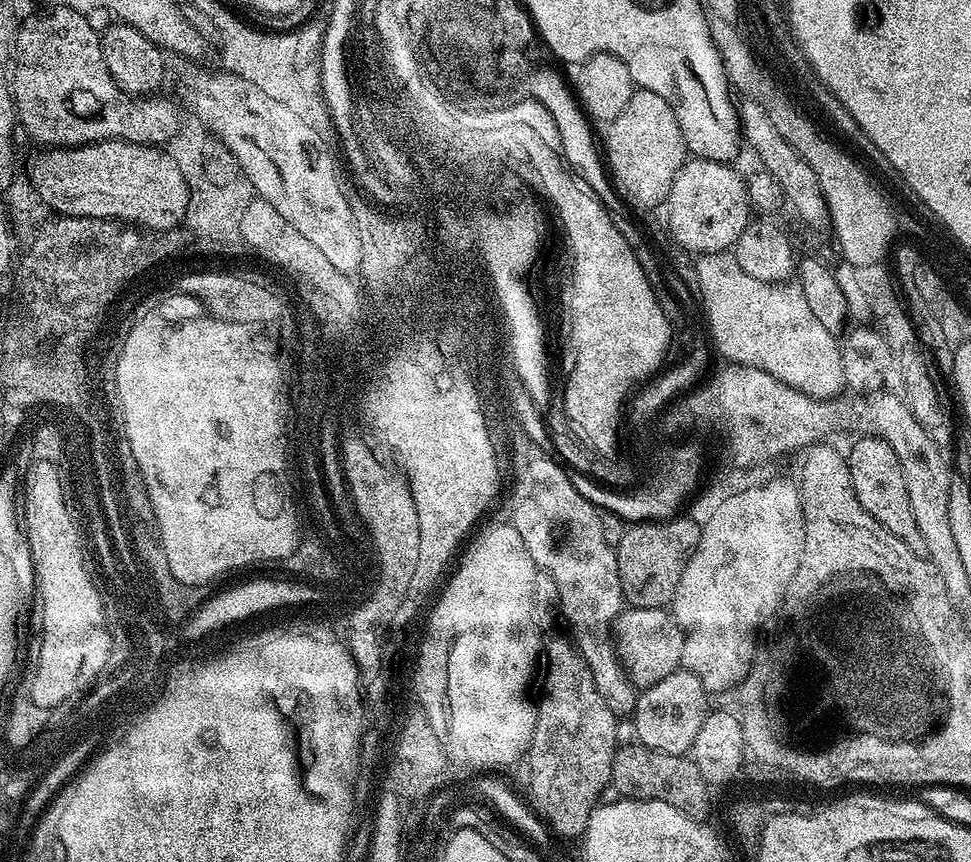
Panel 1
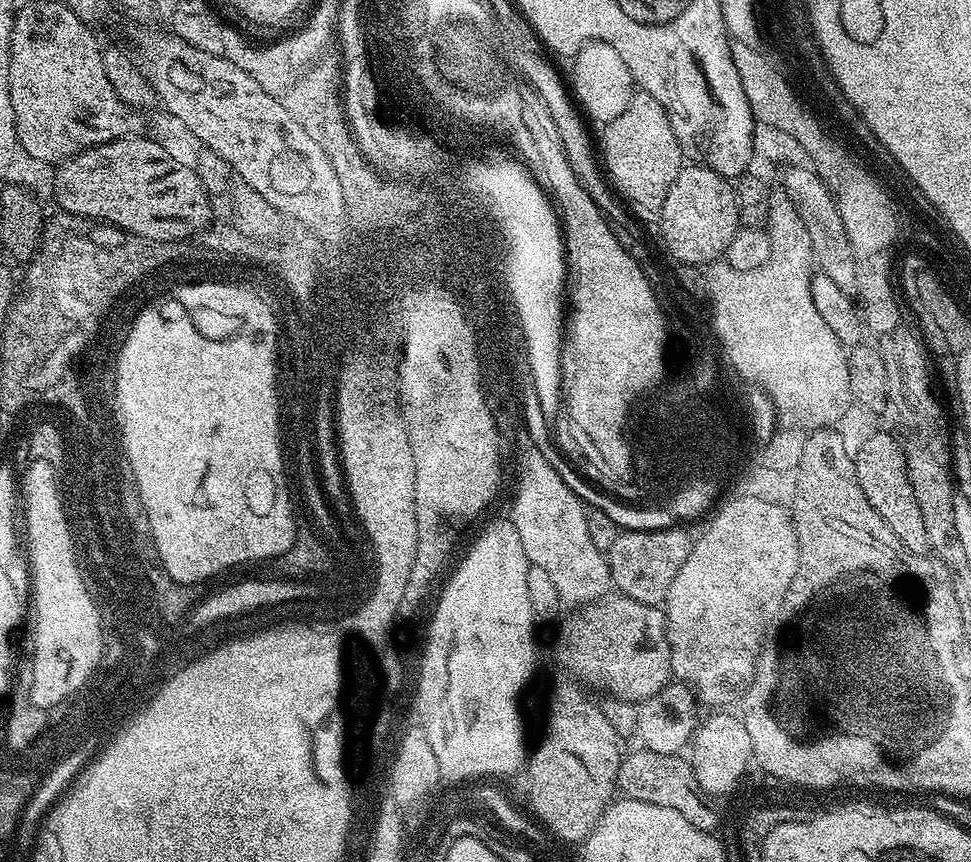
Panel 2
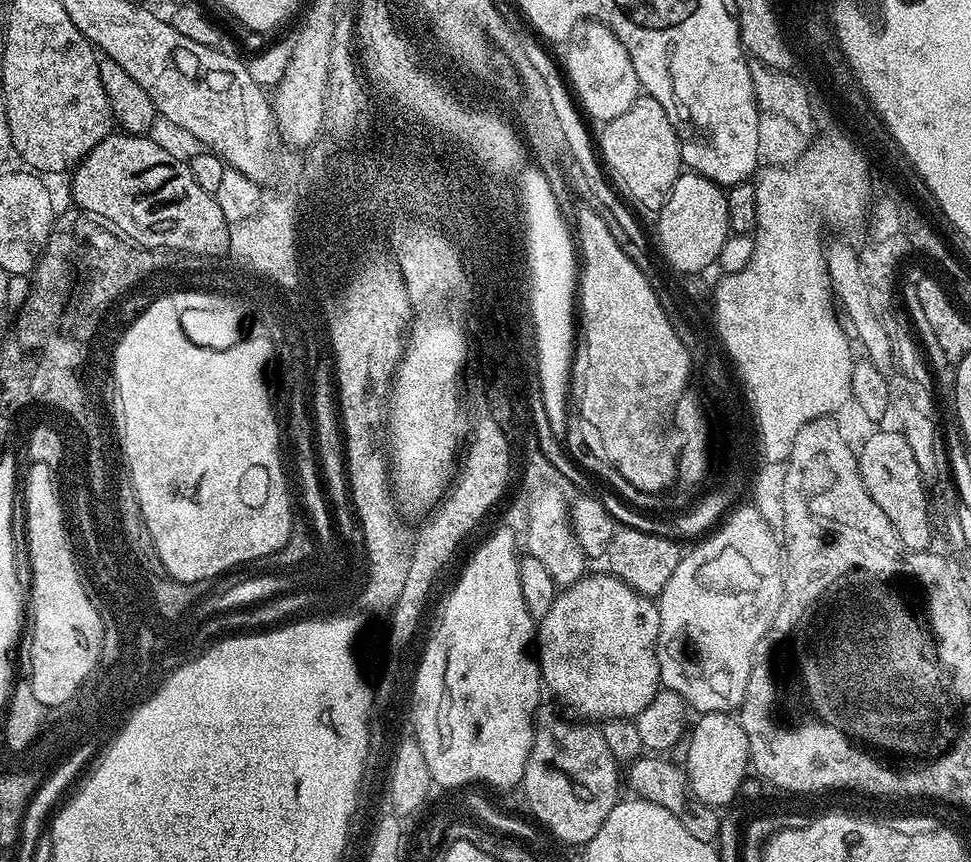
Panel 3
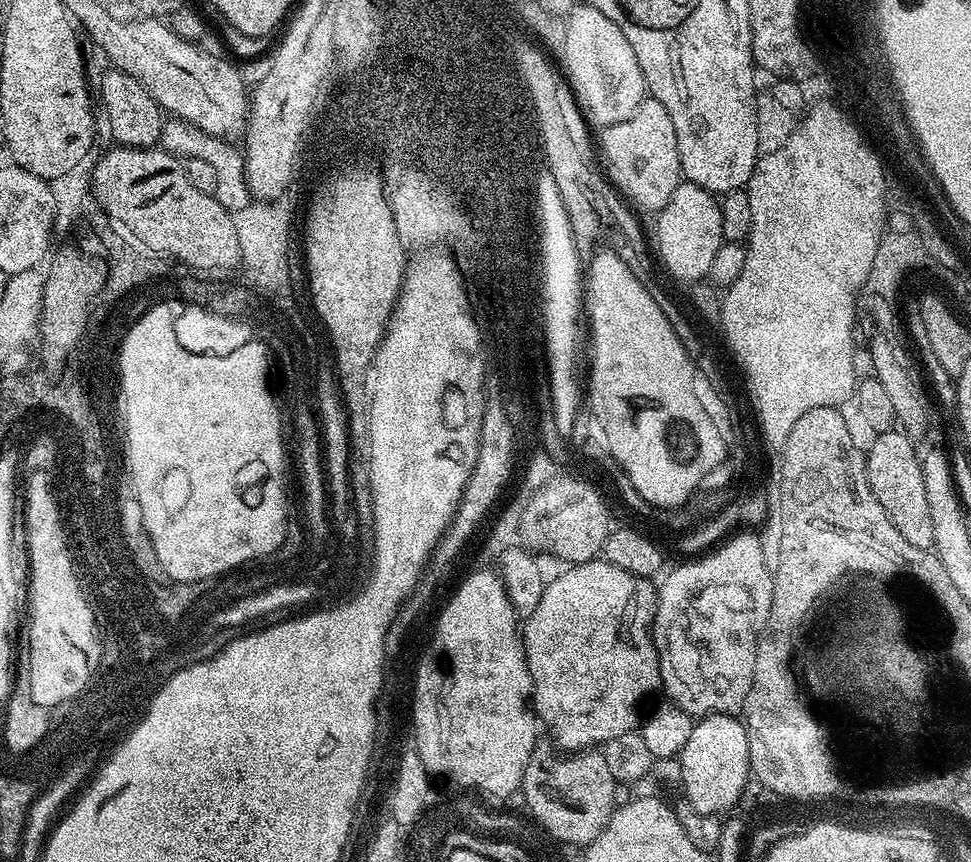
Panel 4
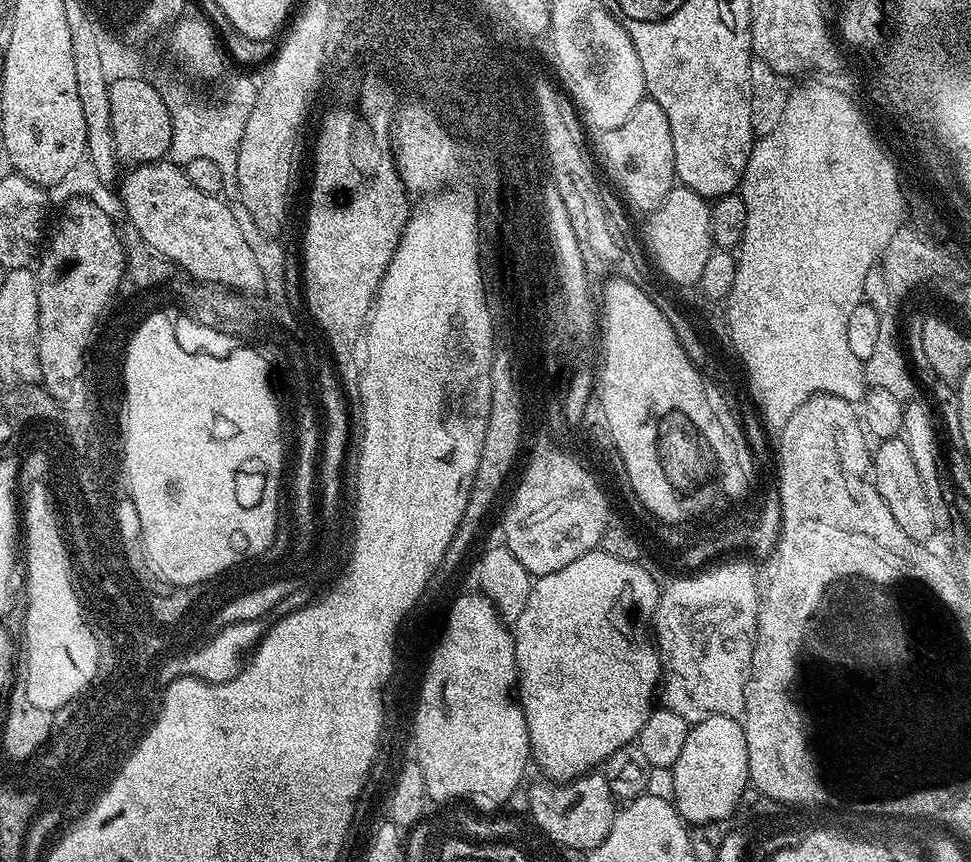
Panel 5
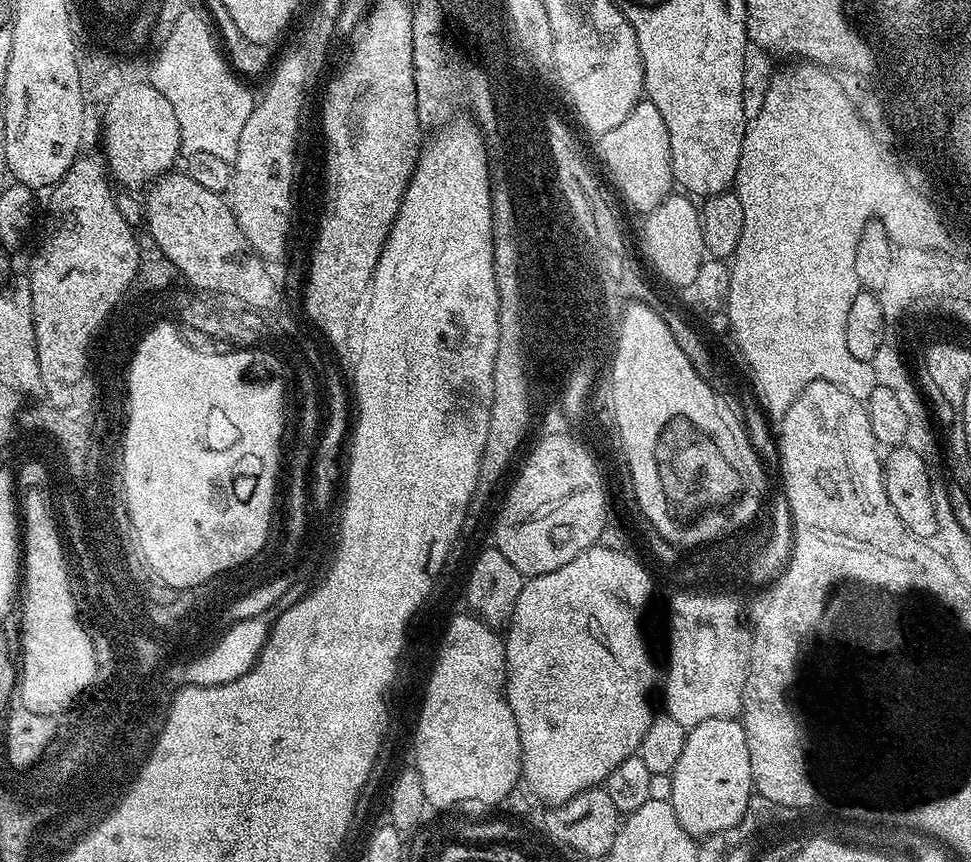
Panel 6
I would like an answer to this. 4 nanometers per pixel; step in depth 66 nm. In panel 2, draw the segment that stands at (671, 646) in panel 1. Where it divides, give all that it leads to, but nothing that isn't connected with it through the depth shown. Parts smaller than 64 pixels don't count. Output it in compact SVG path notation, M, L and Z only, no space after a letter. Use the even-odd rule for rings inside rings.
M608 594L569 612L572 613L556 632L556 660L569 677L585 685L593 684L617 700L633 702L645 700L670 682L672 663L666 621L657 605Z

